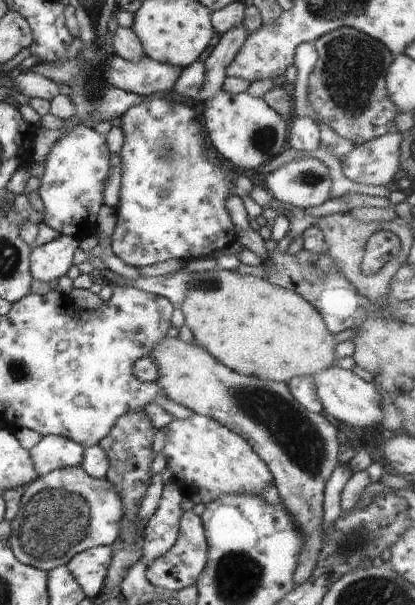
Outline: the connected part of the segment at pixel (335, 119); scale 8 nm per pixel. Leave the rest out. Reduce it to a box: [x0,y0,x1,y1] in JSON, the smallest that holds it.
[307,27,399,147]

